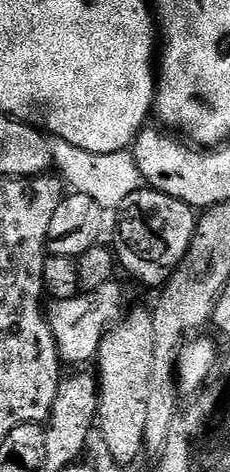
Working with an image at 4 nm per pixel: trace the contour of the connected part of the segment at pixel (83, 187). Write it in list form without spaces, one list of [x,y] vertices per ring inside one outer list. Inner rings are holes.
[[[51,136],[49,152],[52,153],[53,166],[65,184],[75,194],[92,198],[105,211],[118,210],[132,193],[143,186],[144,180],[131,150],[108,154],[89,153],[88,150],[69,144],[64,138]]]

